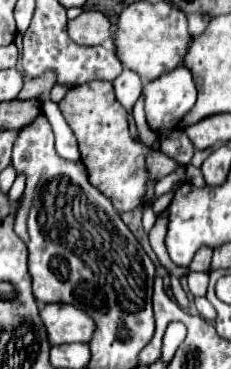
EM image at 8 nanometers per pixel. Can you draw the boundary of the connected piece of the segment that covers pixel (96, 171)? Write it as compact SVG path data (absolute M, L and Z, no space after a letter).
M90 81L86 85L74 87L58 103L66 123L72 127L82 163L88 169L90 183L104 193L118 211L132 211L144 203L146 185L158 183L162 177L174 173L180 163L164 155L162 151L140 145L132 139L128 131L128 113L118 105L114 97L114 87L110 81Z

